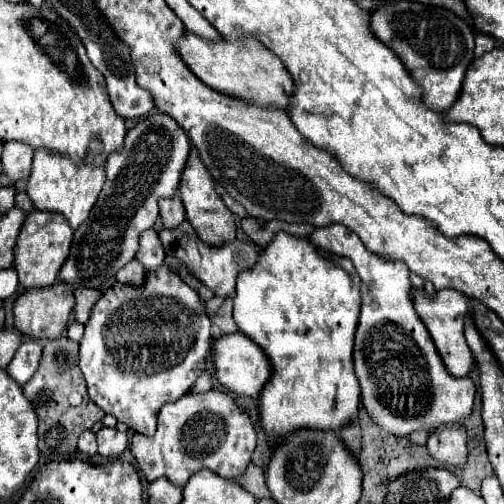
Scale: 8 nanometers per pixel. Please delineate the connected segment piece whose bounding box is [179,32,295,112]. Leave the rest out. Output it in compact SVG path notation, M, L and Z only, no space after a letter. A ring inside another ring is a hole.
M187 32L185 38L179 40L179 54L185 60L185 64L193 70L193 74L213 90L243 100L245 104L261 108L279 108L285 112L289 110L289 102L295 96L295 82L291 80L291 74L283 68L281 60L275 58L257 40L243 40L243 42L221 40L217 44L211 44Z

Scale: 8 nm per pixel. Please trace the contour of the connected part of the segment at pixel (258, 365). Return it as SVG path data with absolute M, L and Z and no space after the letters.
M241 332L215 338L211 342L211 350L213 350L213 360L215 360L215 378L219 380L219 384L235 394L257 398L259 390L271 376L271 364L267 356L263 354L263 350L257 344L253 344L247 336L243 336Z

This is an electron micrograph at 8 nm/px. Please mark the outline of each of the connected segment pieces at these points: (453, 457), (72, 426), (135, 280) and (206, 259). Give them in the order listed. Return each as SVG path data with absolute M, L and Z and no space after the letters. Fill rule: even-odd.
M441 426L437 428L429 440L427 450L431 458L435 458L445 468L463 468L467 462L467 434L463 426Z
M61 336L45 342L41 364L35 376L23 386L23 394L33 404L39 418L39 450L49 460L69 460L77 454L77 438L81 432L103 420L105 412L87 396L83 374L77 366L77 342Z
M131 260L129 264L125 264L119 272L117 272L117 282L121 284L131 284L133 288L139 288L145 284L145 274L147 270L143 268L143 264L139 264L137 260Z
M185 220L179 228L175 230L161 230L159 232L159 240L165 248L165 254L171 254L175 258L179 258L193 276L197 276L215 296L221 296L221 298L229 298L233 296L235 292L235 278L239 272L255 266L259 254L257 250L247 244L247 242L241 242L241 240L235 240L235 242L229 242L229 244L223 244L219 248L211 248L207 244L203 244L195 230L191 228L191 224Z

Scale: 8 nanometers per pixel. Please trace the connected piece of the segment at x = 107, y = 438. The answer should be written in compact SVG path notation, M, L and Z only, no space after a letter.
M101 428L97 432L97 444L99 444L99 454L105 458L117 458L123 454L127 448L127 434L119 432L117 428Z

